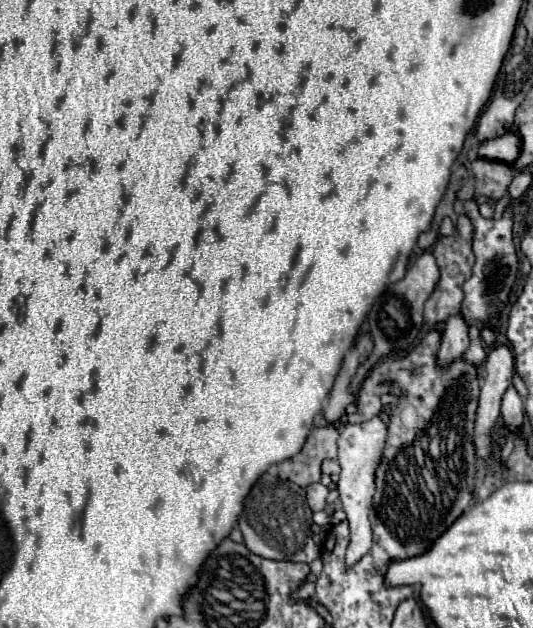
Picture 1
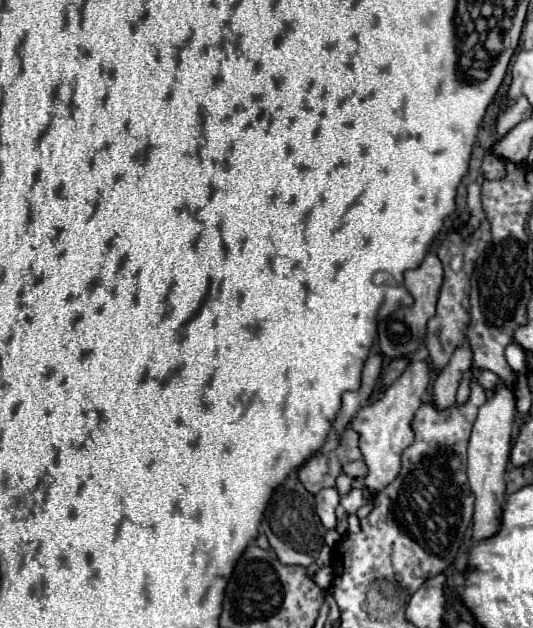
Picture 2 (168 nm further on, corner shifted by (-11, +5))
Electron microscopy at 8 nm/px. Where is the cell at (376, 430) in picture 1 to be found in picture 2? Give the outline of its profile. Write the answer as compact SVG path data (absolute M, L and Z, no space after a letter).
M411 362L409 368L401 374L401 378L395 380L395 384L385 390L385 396L379 402L361 408L357 416L351 420L351 428L359 434L359 450L367 464L367 474L363 478L365 500L373 500L387 484L391 484L391 480L395 480L401 464L401 452L413 440L413 430L411 430L413 414L421 406L423 402L421 396L427 392L427 386L429 386L427 364Z

